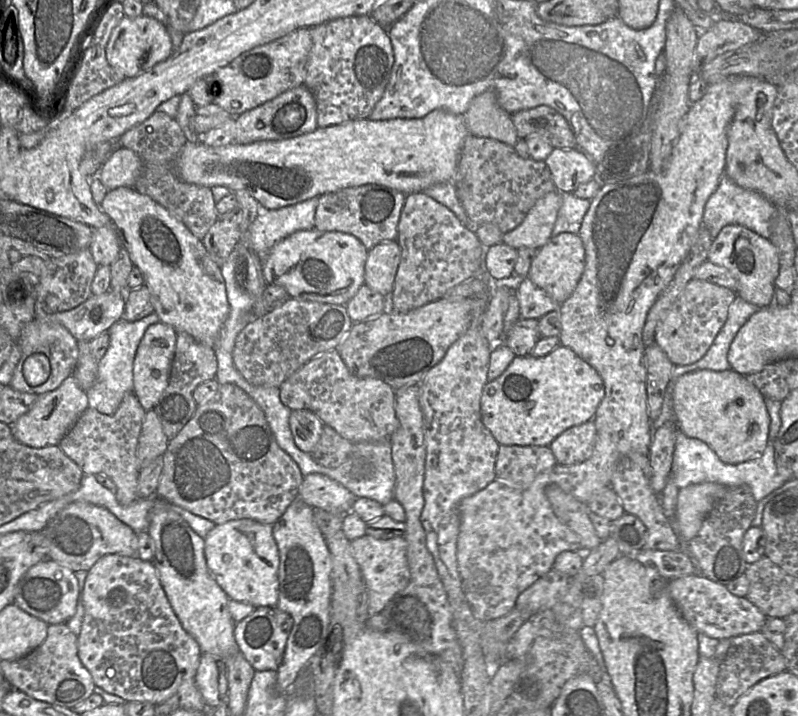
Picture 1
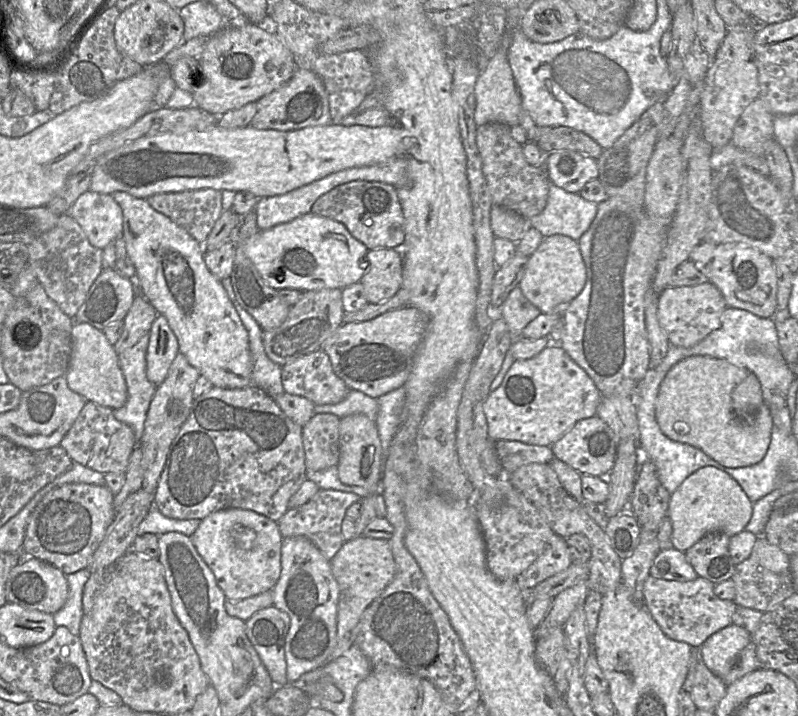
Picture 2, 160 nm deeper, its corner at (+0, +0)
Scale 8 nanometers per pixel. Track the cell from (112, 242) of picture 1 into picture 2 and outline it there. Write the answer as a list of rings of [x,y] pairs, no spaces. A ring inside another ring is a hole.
[[[88,190],[71,205],[68,214],[80,225],[95,248],[103,250],[122,236],[122,209],[109,194]]]

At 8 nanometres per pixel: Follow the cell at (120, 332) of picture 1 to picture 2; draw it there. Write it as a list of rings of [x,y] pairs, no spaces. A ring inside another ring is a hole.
[[[149,333],[145,334],[131,348],[118,355],[119,367],[125,378],[128,398],[124,406],[112,409],[119,422],[128,425],[139,442],[144,431],[147,412],[157,386],[146,375],[146,352]]]

